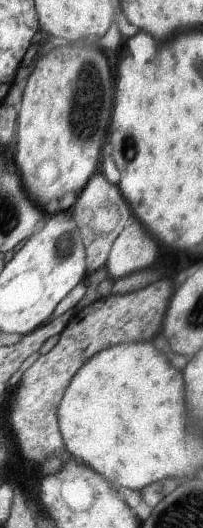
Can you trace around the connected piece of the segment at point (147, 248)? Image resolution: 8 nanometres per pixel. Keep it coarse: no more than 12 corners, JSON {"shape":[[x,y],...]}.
{"shape":[[136,220],[115,238],[107,262],[116,280],[151,267],[157,242]]}

